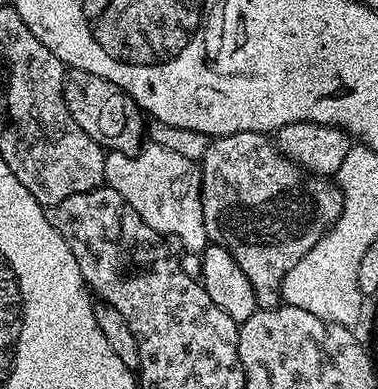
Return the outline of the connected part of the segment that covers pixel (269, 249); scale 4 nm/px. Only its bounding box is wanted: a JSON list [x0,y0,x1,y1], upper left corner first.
[203,131,343,309]

